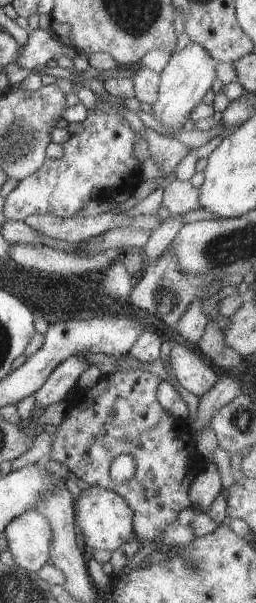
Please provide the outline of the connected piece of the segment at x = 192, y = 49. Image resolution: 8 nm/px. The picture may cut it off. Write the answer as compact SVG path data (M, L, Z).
M190 42L182 50L173 51L170 61L160 73L158 100L151 105L153 118L160 120L166 130L183 130L182 124L191 118L192 110L202 103L208 90L219 80L216 71L218 64L196 42Z

